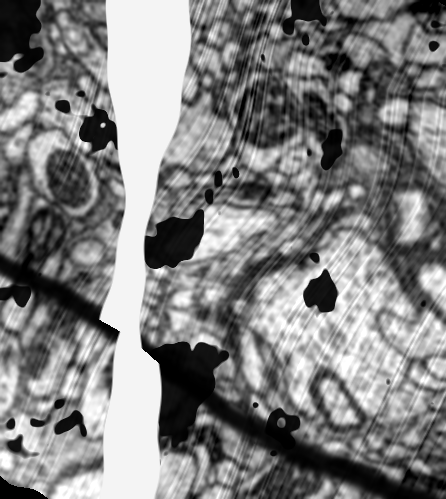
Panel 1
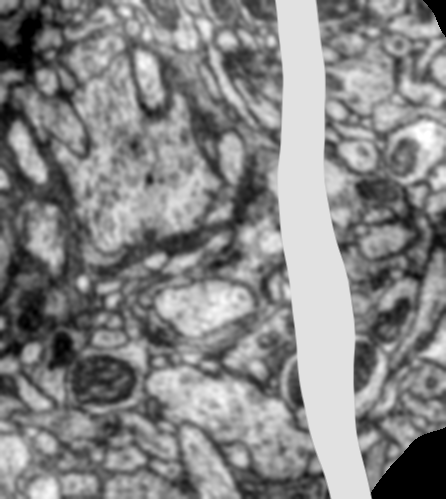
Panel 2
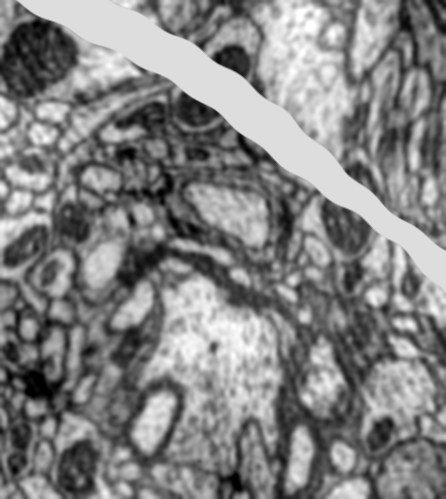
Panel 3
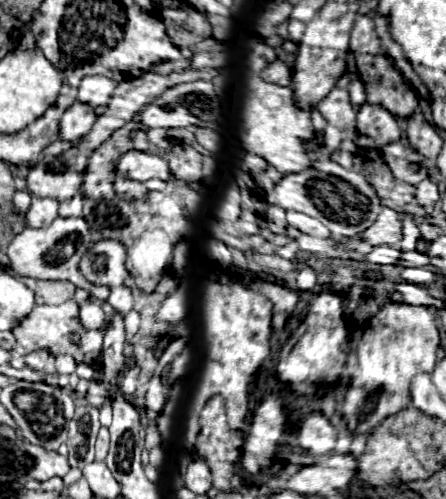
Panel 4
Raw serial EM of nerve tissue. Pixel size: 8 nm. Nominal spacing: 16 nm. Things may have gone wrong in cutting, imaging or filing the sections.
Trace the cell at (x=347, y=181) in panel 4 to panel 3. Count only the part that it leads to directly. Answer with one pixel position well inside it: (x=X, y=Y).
(x=344, y=214)

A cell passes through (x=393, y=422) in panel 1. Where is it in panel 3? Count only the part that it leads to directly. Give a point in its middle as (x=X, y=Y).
(x=197, y=488)

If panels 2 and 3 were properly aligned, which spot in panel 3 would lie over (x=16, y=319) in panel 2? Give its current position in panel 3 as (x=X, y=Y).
(x=376, y=333)

